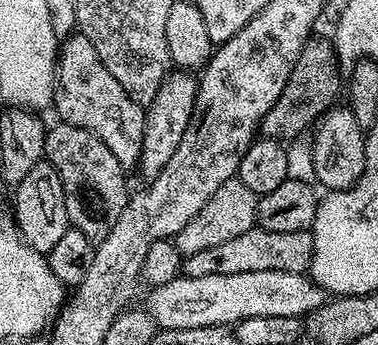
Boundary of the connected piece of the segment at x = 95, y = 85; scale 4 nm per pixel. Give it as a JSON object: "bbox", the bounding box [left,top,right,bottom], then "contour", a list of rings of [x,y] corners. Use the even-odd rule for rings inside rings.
{"bbox":[53,33,147,169],"contour":[[[72,33],[62,40],[57,60],[53,111],[59,114],[62,122],[89,129],[101,137],[101,141],[113,149],[113,157],[117,157],[123,168],[131,169],[138,164],[147,124],[144,108],[132,101],[121,85],[117,85],[117,77],[105,69],[89,37]]]}

